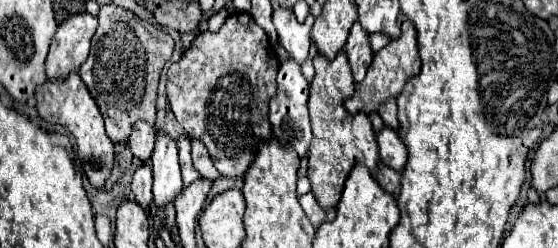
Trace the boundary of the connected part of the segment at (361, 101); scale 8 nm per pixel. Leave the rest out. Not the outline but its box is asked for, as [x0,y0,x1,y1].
[345,18,421,114]

